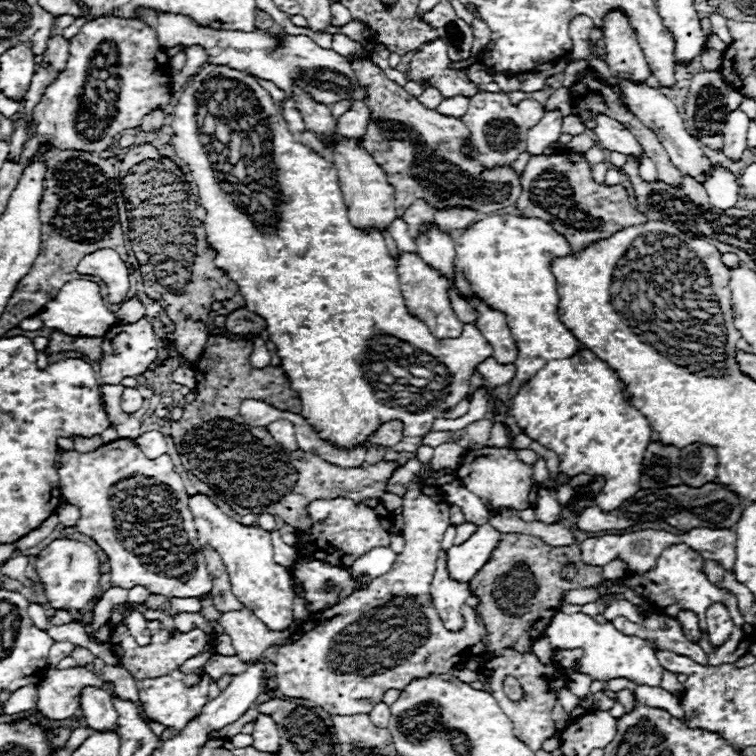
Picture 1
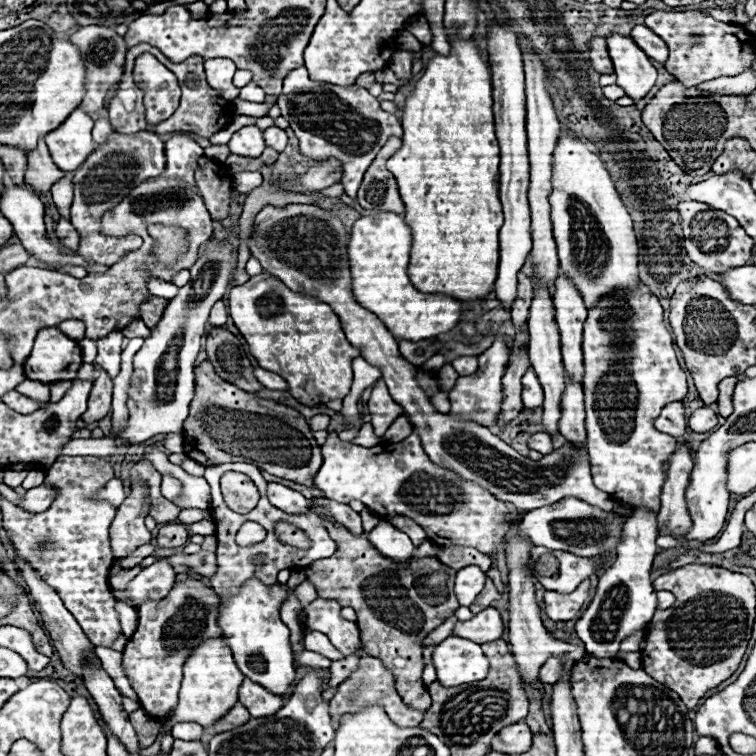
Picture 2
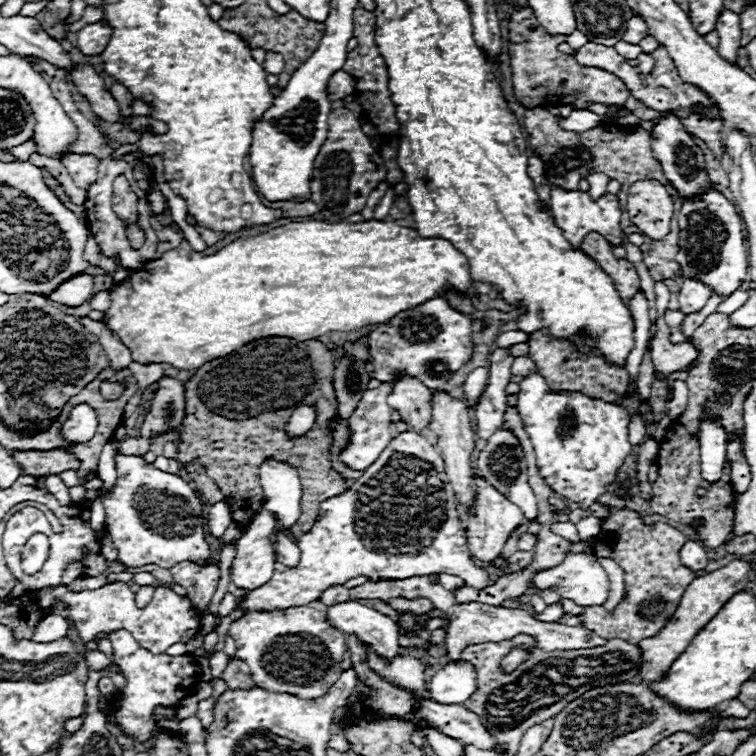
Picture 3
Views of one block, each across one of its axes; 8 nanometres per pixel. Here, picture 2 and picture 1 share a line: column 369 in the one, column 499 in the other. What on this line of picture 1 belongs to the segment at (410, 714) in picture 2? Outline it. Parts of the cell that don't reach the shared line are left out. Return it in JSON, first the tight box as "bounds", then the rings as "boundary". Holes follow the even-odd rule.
{"bounds":[478,648,568,752],"boundary":[[[506,648],[500,656],[496,656],[496,658],[492,658],[492,660],[482,664],[482,668],[478,670],[478,680],[484,684],[484,690],[490,692],[498,700],[498,706],[502,708],[502,712],[506,712],[506,716],[510,716],[510,722],[514,724],[514,734],[530,750],[534,750],[534,752],[540,750],[542,742],[556,732],[554,720],[550,718],[550,714],[552,714],[552,708],[554,708],[554,704],[558,700],[558,690],[568,688],[568,680],[562,674],[560,668],[556,668],[556,666],[544,668],[544,664],[534,656],[532,650],[526,652],[526,654],[520,654],[520,652],[512,650],[512,648]],[[506,676],[514,676],[520,682],[520,686],[524,688],[524,694],[526,694],[524,700],[512,702],[504,694],[502,680]]]}

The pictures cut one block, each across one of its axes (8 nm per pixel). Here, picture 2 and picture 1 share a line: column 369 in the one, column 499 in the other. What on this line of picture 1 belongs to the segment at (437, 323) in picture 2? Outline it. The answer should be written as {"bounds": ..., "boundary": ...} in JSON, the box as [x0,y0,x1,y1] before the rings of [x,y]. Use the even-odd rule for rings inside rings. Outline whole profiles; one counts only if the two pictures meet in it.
{"bounds":[454,214,582,384],"boundary":[[[510,214],[488,216],[454,242],[458,266],[466,272],[476,294],[508,318],[508,326],[518,346],[516,380],[520,384],[526,384],[538,368],[544,368],[550,360],[574,356],[582,350],[578,338],[560,322],[560,296],[556,290],[556,278],[550,270],[552,260],[570,256],[572,248],[550,224],[538,218]]]}

